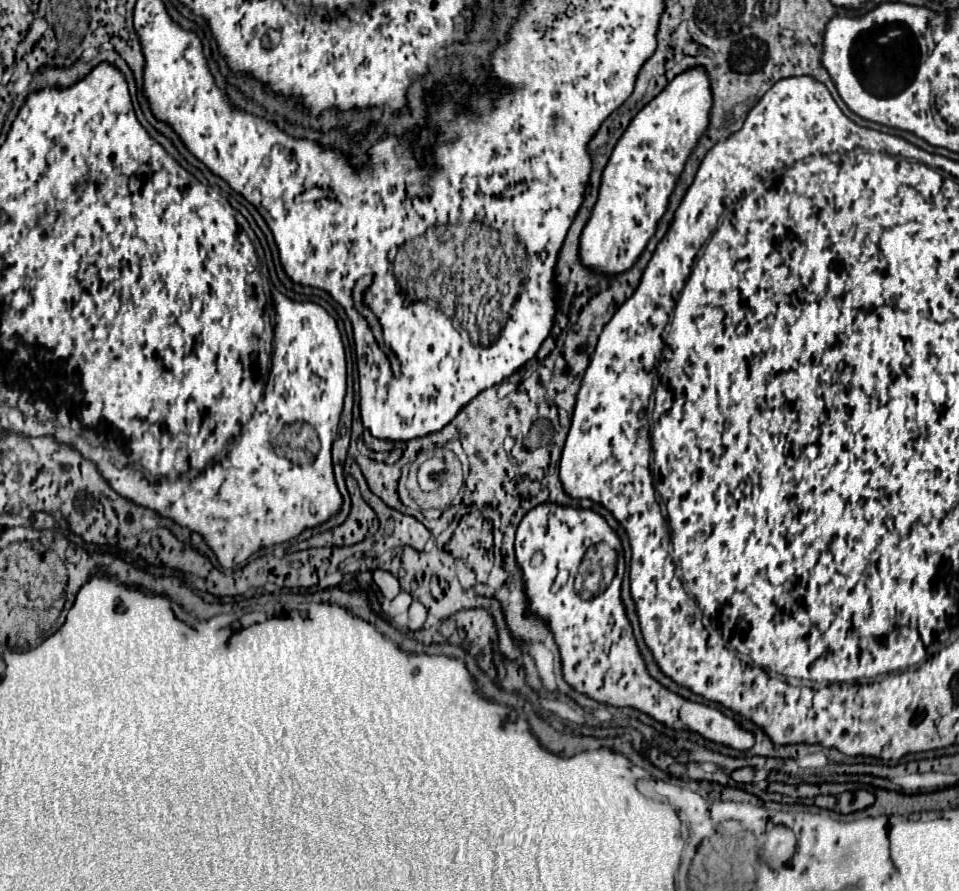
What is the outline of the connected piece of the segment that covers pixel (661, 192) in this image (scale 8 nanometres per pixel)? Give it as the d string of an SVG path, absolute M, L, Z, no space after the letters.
M693 68L677 76L631 120L603 170L597 204L581 234L579 256L585 266L619 274L637 262L667 210L685 160L707 128L711 104L709 78L703 68Z

